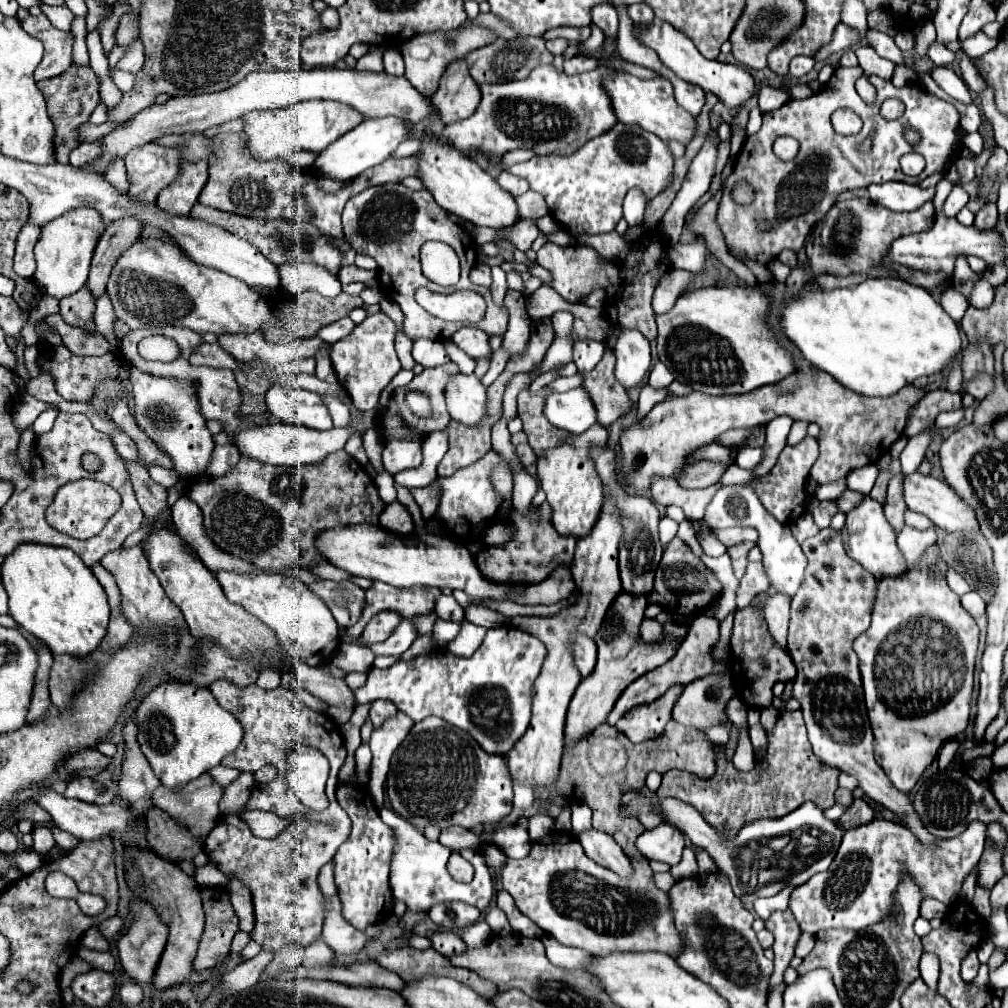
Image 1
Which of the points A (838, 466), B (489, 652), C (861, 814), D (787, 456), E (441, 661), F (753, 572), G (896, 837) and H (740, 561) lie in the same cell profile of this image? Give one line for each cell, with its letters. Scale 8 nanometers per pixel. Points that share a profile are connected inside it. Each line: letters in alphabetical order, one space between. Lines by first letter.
A
B E
C
D
F
G
H

